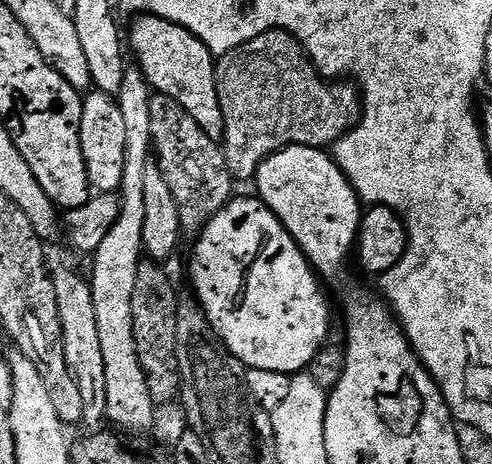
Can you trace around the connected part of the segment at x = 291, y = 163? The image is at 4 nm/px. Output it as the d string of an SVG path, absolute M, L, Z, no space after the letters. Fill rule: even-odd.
M290 144L277 154L270 156L259 167L253 181L254 187L259 187L258 199L262 200L271 213L279 218L285 230L297 242L297 246L307 255L311 267L328 285L335 284L347 276L347 259L352 259L353 249L359 239L361 227L361 201L355 193L354 186L347 180L334 159L322 148L297 146Z

